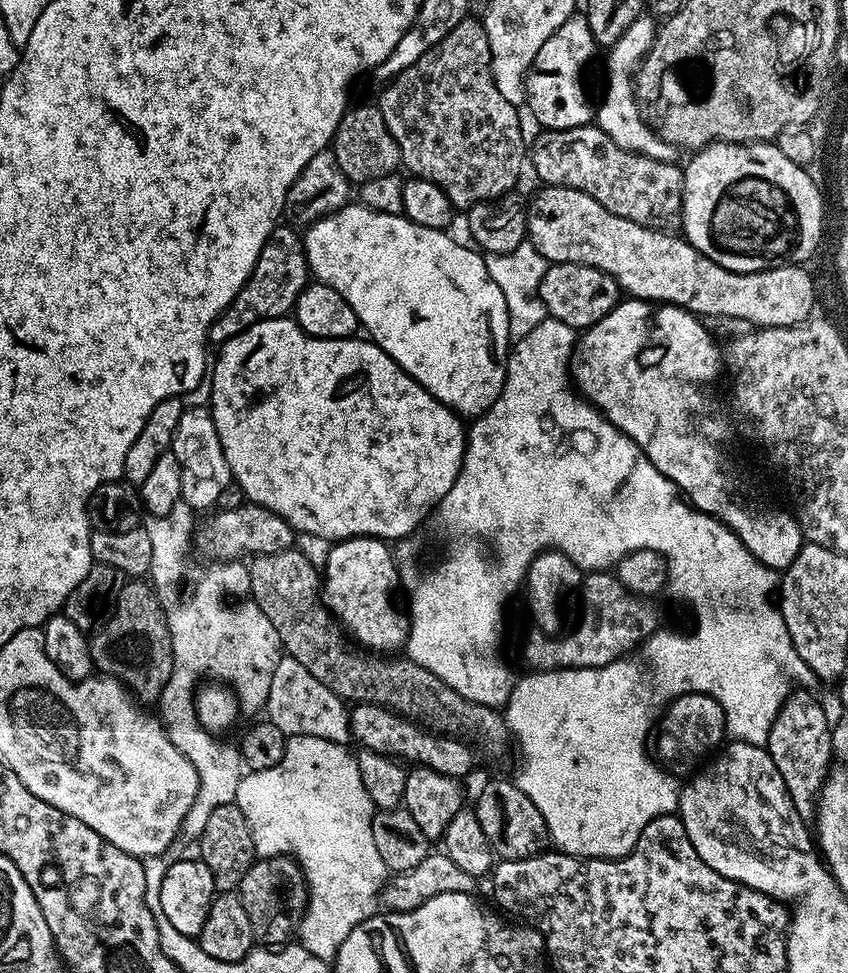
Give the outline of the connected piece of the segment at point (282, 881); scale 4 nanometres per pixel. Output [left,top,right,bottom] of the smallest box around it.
[238,856,308,946]

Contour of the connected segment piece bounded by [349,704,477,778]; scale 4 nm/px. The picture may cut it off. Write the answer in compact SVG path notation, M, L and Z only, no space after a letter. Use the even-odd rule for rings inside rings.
M377 704L355 705L350 712L349 726L351 739L355 743L360 743L361 749L369 748L378 754L393 757L401 762L416 760L412 762L421 768L438 770L438 774L464 778L464 775L476 764L477 753L471 743L447 734L425 730L417 721L406 716L399 716L397 712L391 712L389 708L383 708Z

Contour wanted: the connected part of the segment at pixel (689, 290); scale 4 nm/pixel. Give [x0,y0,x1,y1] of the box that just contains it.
[527,186,816,328]

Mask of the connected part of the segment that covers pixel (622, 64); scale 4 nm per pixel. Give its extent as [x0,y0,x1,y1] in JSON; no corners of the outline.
[594,14,670,160]

